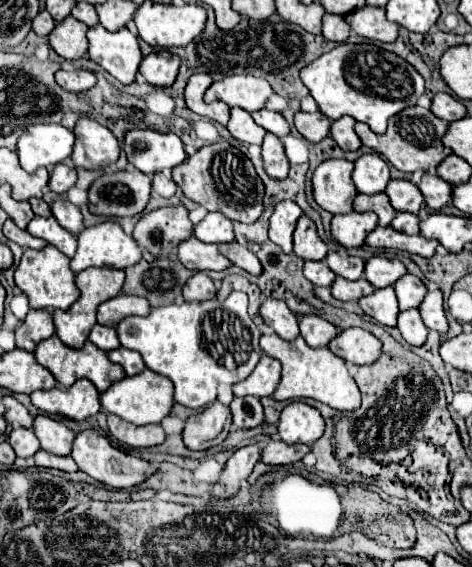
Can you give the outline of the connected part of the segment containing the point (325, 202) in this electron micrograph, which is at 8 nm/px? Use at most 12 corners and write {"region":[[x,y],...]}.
{"region":[[325,160],[313,196],[331,214],[353,212],[353,162]]}

